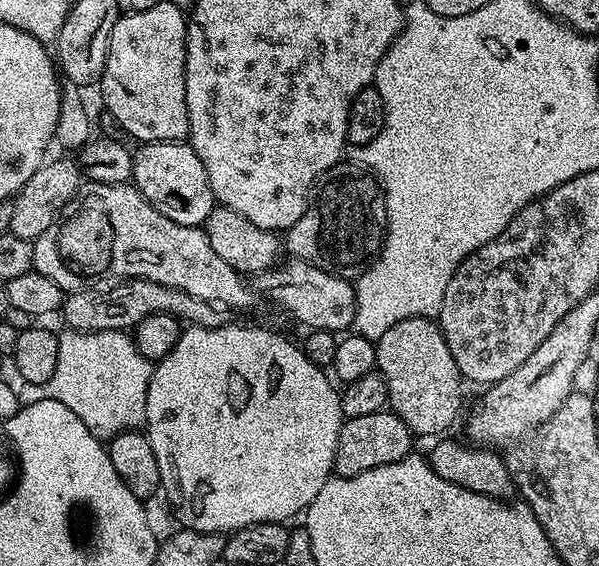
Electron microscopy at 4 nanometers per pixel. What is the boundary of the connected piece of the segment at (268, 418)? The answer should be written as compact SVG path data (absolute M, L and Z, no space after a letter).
M223 323L221 328L199 328L190 326L179 335L176 346L165 358L153 365L148 382L146 399L146 418L144 431L152 442L156 463L160 465L161 491L166 492L174 507L174 516L181 527L197 532L216 532L233 534L241 528L252 528L256 524L281 524L290 522L293 516L301 517L310 503L324 490L324 482L334 472L336 442L344 423L342 397L335 381L325 371L312 363L297 343L285 340L278 332L266 328L249 328L246 324Z

